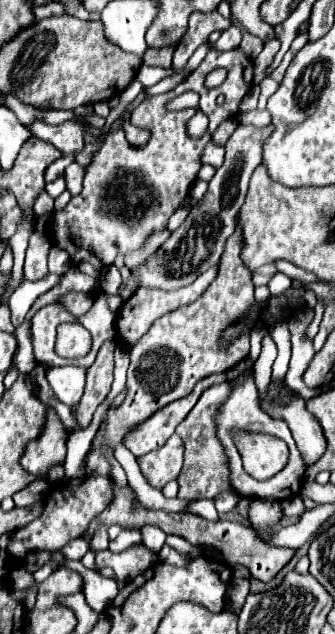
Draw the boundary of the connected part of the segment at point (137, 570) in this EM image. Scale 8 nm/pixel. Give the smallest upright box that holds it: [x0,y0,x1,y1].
[96,544,158,580]

